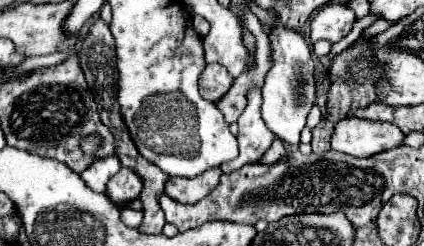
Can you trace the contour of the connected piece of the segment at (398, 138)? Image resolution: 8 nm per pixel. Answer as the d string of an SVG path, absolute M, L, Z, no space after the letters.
M346 117L334 125L334 133L332 133L330 143L332 143L334 151L340 151L340 153L346 153L352 157L372 157L374 153L382 153L386 149L394 149L394 147L402 145L402 139L404 139L404 135L400 133L400 129L396 125Z

